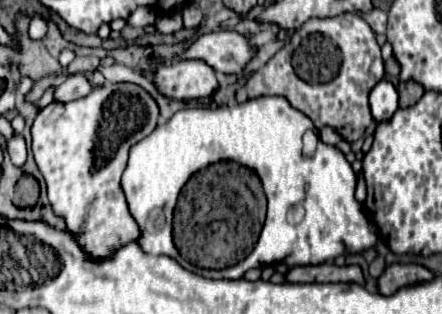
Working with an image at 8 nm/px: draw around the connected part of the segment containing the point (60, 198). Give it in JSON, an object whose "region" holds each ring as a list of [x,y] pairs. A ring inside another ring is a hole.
{"region":[[[109,83],[95,87],[87,97],[69,101],[69,103],[49,103],[39,109],[33,125],[31,125],[31,151],[37,167],[41,169],[47,195],[53,211],[65,219],[67,229],[77,235],[81,247],[91,257],[109,257],[117,247],[127,241],[135,241],[141,237],[141,231],[135,219],[123,211],[125,193],[121,191],[121,175],[127,167],[129,149],[153,133],[159,121],[159,107],[155,99],[135,83]]]}

